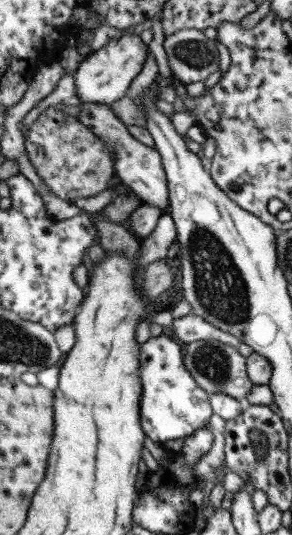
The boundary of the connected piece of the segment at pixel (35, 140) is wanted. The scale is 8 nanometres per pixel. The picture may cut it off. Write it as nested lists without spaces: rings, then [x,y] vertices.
[[[47,106],[36,117],[24,136],[27,158],[53,196],[73,203],[76,198],[87,198],[105,190],[114,178],[113,155],[109,148],[75,117]]]

